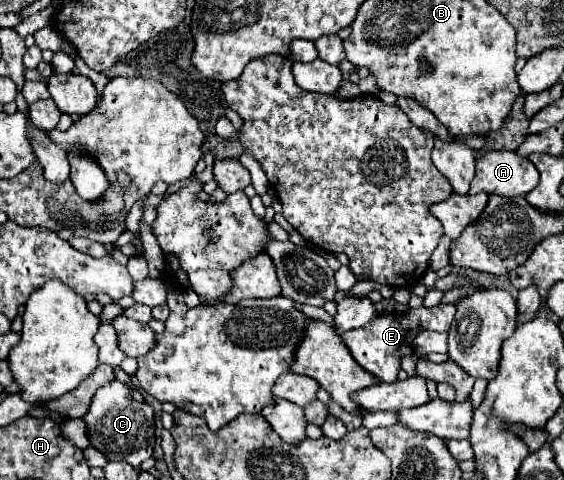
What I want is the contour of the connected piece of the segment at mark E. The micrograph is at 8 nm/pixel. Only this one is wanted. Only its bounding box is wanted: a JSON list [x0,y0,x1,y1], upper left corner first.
[343,303,455,383]

